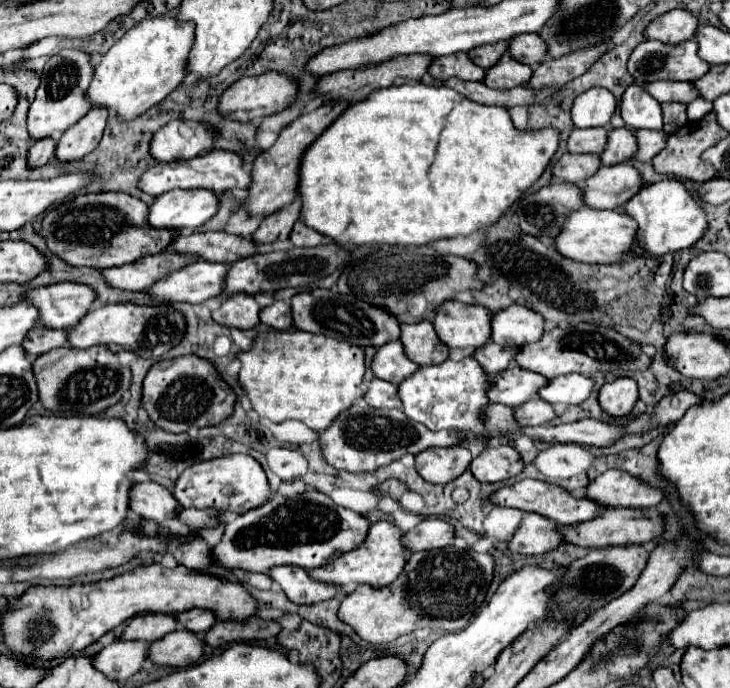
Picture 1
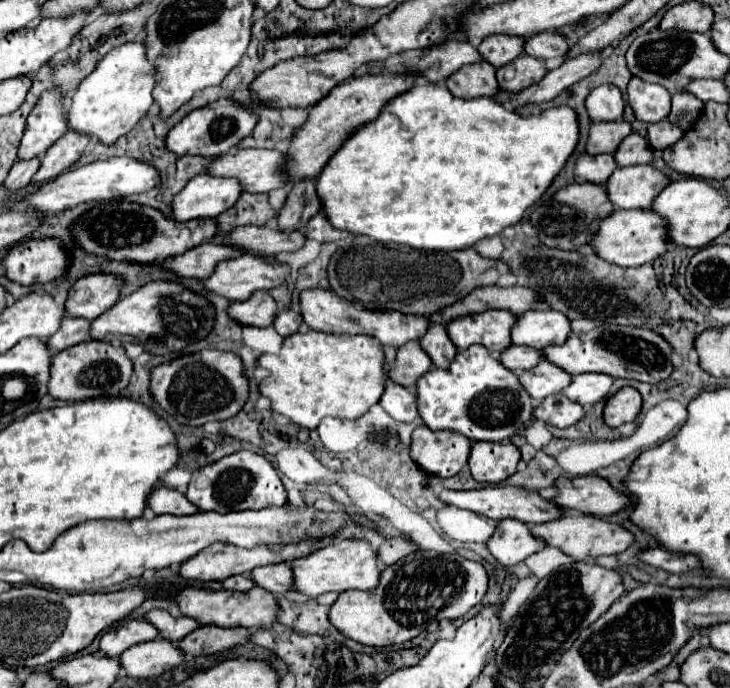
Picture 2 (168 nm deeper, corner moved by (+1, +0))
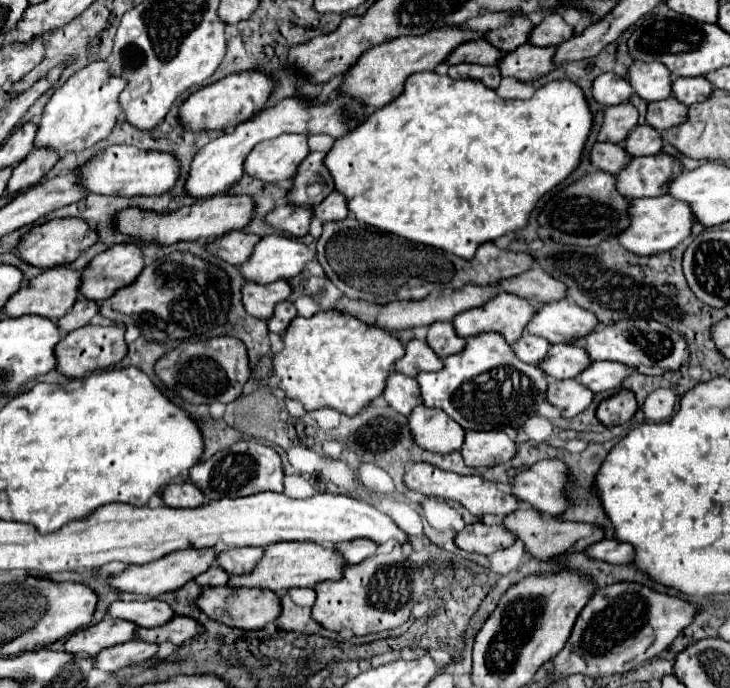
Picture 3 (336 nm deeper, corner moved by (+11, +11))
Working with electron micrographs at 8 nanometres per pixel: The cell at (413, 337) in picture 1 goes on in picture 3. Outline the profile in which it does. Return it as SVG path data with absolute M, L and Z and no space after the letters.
M436 322L428 326L428 336L426 336L428 346L440 356L452 356L464 350L466 340L462 336L456 336L456 330L452 328L452 322Z

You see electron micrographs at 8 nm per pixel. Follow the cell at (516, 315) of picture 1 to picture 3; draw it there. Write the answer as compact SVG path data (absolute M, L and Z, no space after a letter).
M568 300L544 304L530 320L526 332L542 336L552 344L572 344L578 338L588 336L598 326L596 314L570 304Z

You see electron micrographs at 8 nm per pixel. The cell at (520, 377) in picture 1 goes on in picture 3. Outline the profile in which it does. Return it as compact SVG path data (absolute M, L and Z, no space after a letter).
M554 344L548 356L540 362L540 368L556 380L576 378L584 368L592 364L588 352L578 344Z

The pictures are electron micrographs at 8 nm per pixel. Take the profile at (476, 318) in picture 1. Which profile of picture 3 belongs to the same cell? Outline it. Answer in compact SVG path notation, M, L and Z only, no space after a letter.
M500 292L484 306L462 312L454 318L452 324L462 338L470 338L482 332L498 332L506 338L508 344L514 344L534 314L536 306L532 306L528 300L510 292Z

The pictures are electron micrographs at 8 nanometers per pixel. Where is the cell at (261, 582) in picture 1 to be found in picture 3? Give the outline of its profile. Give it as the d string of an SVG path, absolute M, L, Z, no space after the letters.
M216 564L210 568L210 570L206 570L206 572L202 572L200 576L196 576L194 578L194 582L198 584L198 586L224 586L226 582L228 582L228 572L224 572L222 568L218 568Z

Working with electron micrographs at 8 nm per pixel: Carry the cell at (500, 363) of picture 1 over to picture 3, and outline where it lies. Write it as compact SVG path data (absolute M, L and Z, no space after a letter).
M524 334L516 344L512 344L516 356L528 364L538 364L540 360L544 360L544 356L548 354L548 348L552 344L544 338L532 336L532 334Z

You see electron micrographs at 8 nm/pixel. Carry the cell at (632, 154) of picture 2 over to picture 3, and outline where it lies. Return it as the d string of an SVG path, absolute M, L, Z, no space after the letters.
M636 126L622 144L630 156L652 156L662 150L662 134L652 126Z

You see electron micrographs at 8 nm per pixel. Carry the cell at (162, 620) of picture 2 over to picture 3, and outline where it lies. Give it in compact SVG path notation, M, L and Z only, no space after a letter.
M116 600L108 608L108 616L124 618L144 628L158 628L166 624L168 618L172 618L172 610L162 600L132 600L132 602Z

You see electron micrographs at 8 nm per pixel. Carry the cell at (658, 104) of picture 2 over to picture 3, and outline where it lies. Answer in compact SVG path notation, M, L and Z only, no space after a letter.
M636 60L630 66L628 80L634 92L646 102L664 100L672 94L672 74L660 62L640 62Z

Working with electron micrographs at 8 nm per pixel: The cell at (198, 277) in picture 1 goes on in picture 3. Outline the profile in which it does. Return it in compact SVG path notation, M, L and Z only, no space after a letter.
M282 232L264 236L256 244L254 254L246 264L240 266L240 272L250 282L270 284L280 278L294 278L304 272L306 264L314 260L314 254L298 238L286 236Z

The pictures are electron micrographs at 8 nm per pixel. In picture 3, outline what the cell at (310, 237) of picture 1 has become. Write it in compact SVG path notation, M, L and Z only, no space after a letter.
M332 192L322 204L314 206L314 216L320 218L322 222L330 222L330 220L344 220L348 214L348 206L346 206L346 198L340 192Z

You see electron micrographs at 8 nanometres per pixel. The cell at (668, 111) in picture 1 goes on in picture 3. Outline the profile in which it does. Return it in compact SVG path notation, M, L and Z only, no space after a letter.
M694 76L694 78L676 78L674 84L672 84L672 92L674 96L690 106L694 102L700 102L700 100L708 100L708 94L714 92L714 86L710 80L706 80L704 76Z

